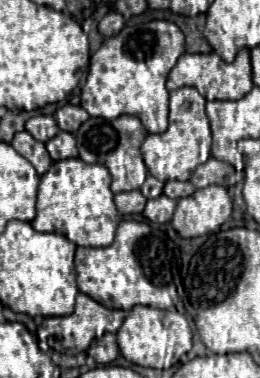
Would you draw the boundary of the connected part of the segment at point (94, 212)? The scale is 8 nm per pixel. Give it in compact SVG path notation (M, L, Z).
M80 158L52 162L38 186L36 218L32 222L38 232L60 232L78 246L108 246L114 240L120 216L110 190L108 168L102 164L86 164Z

